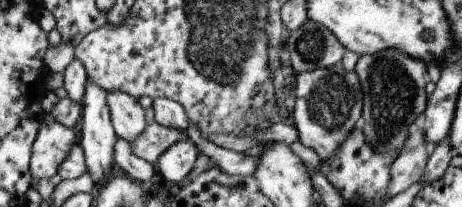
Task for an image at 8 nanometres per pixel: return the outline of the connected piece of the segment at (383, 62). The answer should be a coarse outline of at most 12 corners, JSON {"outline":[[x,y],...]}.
{"outline":[[386,48],[360,55],[359,127],[397,152],[425,110],[427,66]]}

